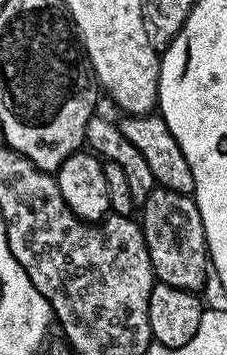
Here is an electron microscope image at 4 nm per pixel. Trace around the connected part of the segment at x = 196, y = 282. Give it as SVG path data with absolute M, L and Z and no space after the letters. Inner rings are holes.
M158 186L153 190L144 197L145 213L139 216L153 275L160 283L175 286L175 290L200 293L201 287L211 280L211 261L197 201L192 195L176 193L175 190Z

